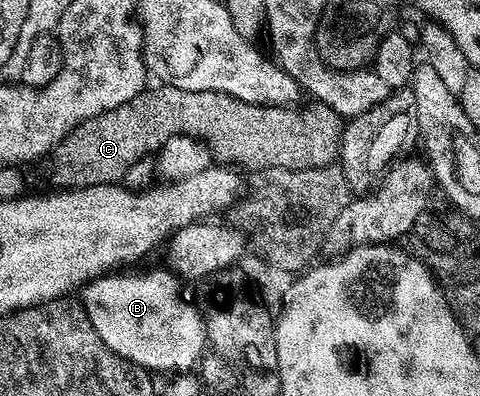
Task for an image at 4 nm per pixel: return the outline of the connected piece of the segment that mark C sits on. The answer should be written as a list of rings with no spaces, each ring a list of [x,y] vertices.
[[[166,84],[157,88],[153,92],[144,90],[121,107],[82,121],[53,151],[52,159],[56,160],[59,172],[83,172],[83,182],[90,186],[112,185],[122,181],[133,164],[158,153],[164,144],[179,134],[206,142],[216,163],[242,169],[300,170],[329,166],[340,157],[341,117],[337,111],[322,104],[307,106],[298,114],[298,109],[290,106],[253,105],[228,93],[186,92]]]

